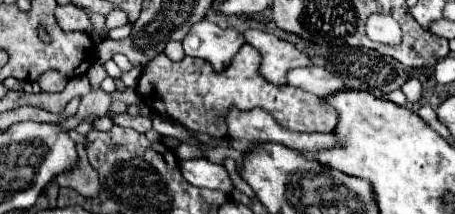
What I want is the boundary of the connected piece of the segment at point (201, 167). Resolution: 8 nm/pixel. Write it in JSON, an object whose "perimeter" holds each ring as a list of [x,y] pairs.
{"perimeter":[[[197,158],[197,160],[181,160],[179,162],[181,174],[185,180],[193,186],[199,188],[209,188],[209,190],[223,190],[231,194],[233,182],[227,174],[227,170],[221,164],[209,162],[207,158]]]}

